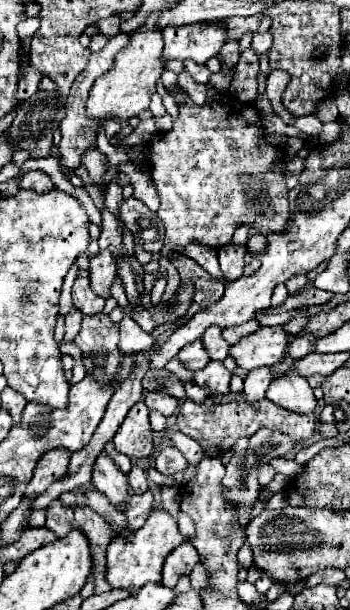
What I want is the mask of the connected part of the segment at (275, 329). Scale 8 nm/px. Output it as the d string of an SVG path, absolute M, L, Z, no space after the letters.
M260 326L252 336L230 346L230 356L242 370L274 366L282 362L288 348L288 334L282 326Z

